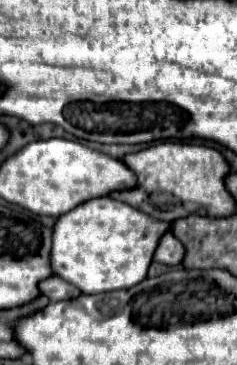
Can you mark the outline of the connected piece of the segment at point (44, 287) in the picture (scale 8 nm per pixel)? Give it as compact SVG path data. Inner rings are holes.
M50 277L46 281L40 283L40 291L50 299L50 301L64 301L64 299L76 299L82 293L78 291L78 287L74 287L72 283L64 281L62 277Z

